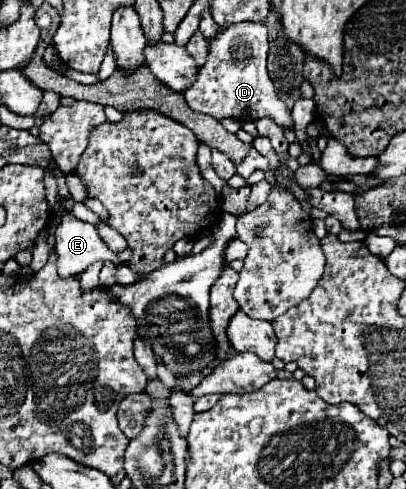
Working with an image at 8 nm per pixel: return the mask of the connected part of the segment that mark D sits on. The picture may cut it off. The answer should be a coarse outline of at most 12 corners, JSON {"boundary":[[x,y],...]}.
{"boundary":[[263,23],[221,27],[193,111],[291,127],[265,67]]}

